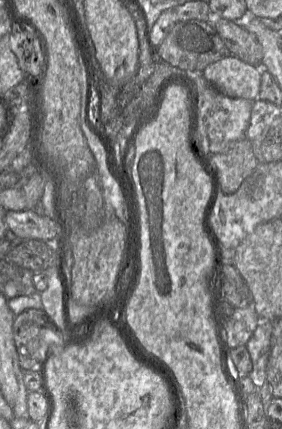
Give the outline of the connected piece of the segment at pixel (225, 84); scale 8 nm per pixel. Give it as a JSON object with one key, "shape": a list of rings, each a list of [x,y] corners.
{"shape":[[[234,55],[209,64],[202,75],[226,96],[251,101],[259,97],[262,68],[248,64]]]}

